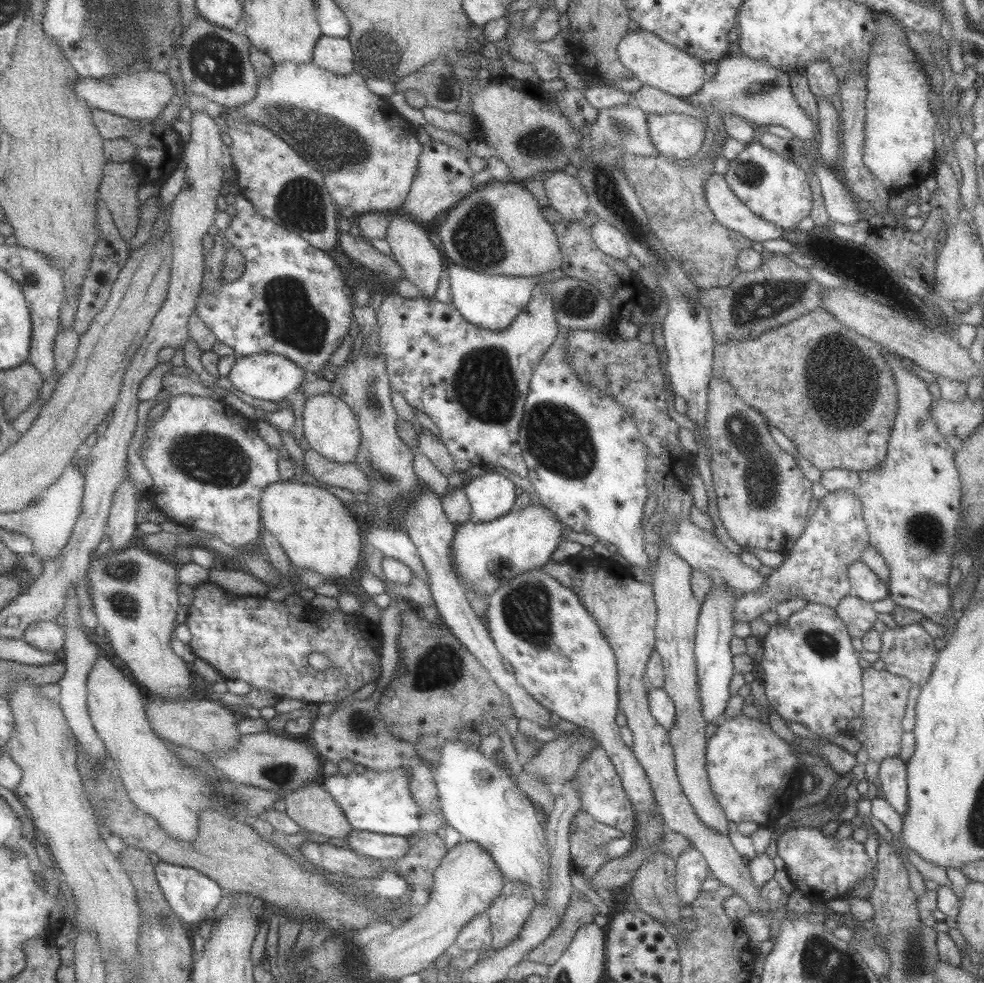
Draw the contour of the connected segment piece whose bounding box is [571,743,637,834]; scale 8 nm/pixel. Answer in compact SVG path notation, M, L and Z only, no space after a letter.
M599 743L586 754L582 763L578 764L571 779L574 782L574 788L578 792L581 811L593 816L597 822L612 826L624 834L632 834L635 831L637 820L631 800L624 793L619 775Z

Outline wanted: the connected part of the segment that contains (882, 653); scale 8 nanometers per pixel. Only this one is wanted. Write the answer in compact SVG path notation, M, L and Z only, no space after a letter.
M919 623L908 624L902 627L892 625L891 628L880 632L881 648L879 649L879 659L883 661L885 671L908 678L911 684L906 709L902 718L902 729L905 732L912 732L914 729L915 703L919 696L920 688L927 682L933 665L937 661L937 650L935 650L933 645L933 639Z

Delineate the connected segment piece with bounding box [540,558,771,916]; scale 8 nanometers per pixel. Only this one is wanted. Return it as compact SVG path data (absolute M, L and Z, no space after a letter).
M605 558L599 562L595 560L595 564L591 564L591 560L589 562L583 560L579 564L549 560L540 568L541 572L557 580L559 585L575 593L581 605L598 624L599 630L615 655L617 706L619 712L625 715L627 728L632 732L630 749L650 782L662 822L668 830L682 834L690 842L690 846L703 855L711 871L710 876L717 878L721 884L731 887L732 894L743 898L751 914L768 916L770 906L761 898L760 891L752 883L748 865L743 863L742 856L733 848L727 835L707 828L693 813L676 777L673 750L667 731L650 715L645 693L647 680L643 678L643 672L654 649L657 607L654 604L652 586L647 585L644 579L629 569L618 567L617 570L611 570Z

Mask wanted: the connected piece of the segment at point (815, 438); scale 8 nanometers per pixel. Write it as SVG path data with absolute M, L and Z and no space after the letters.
M817 307L755 338L717 342L713 347L712 377L727 379L738 398L756 408L767 424L778 428L815 468L873 471L885 458L898 409L896 380L881 352L880 344L843 327L832 314Z

